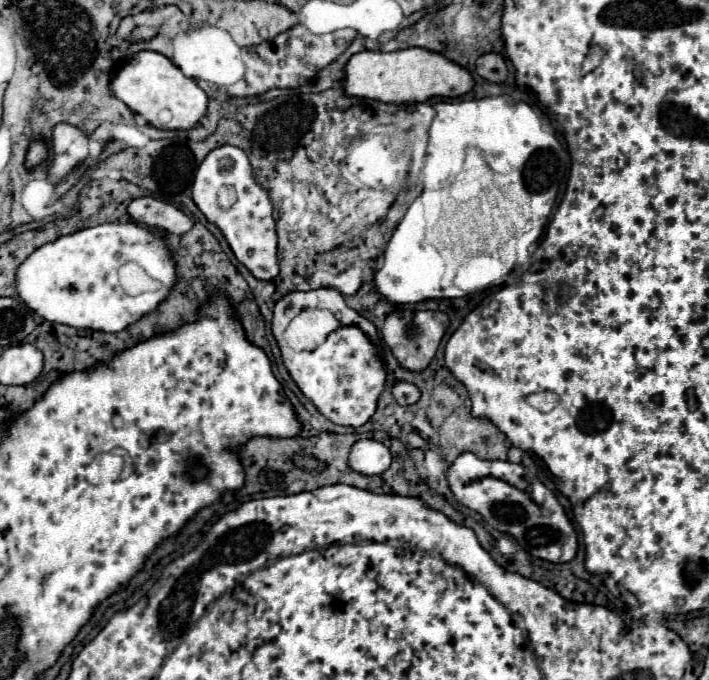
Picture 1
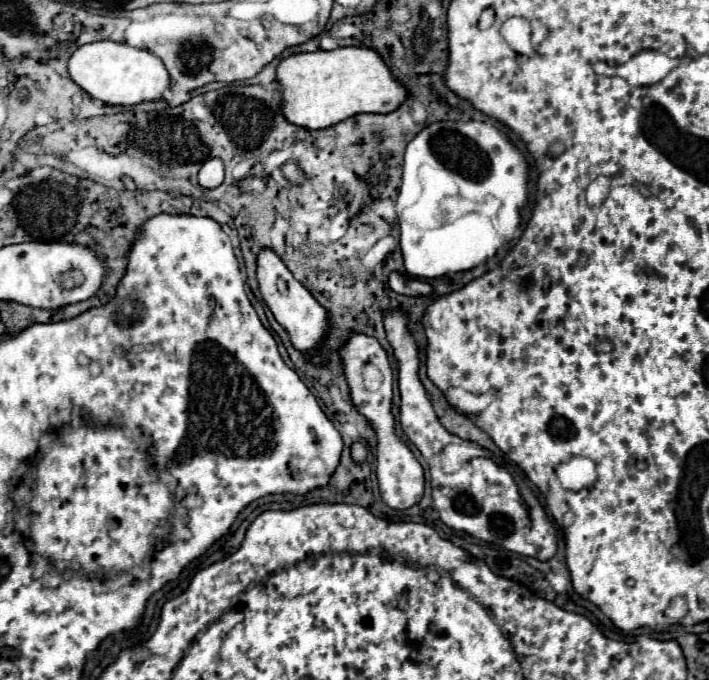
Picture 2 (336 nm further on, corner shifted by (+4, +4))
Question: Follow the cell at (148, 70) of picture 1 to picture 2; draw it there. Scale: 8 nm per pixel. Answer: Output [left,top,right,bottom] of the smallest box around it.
[67,42,171,106]

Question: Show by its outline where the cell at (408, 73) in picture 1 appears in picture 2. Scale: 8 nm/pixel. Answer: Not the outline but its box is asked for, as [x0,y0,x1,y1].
[277,48,407,130]

